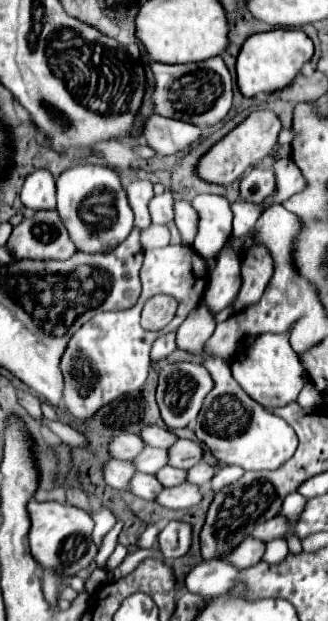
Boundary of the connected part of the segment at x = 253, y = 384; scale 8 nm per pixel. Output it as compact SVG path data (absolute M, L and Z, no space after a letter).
M265 333L258 336L255 345L241 352L230 369L235 381L267 409L283 407L297 401L297 395L305 385L305 371L289 345L289 333Z

